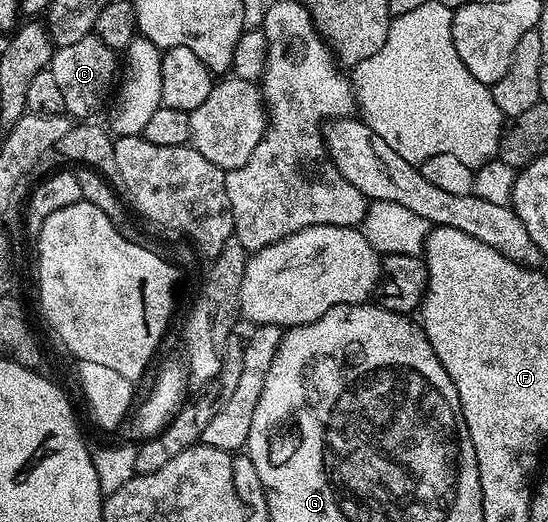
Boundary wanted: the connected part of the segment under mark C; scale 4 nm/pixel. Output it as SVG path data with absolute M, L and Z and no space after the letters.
M89 35L78 39L78 43L70 43L70 47L59 47L53 52L50 68L54 79L62 90L64 113L76 119L88 119L109 100L118 81L117 50L106 47L102 39Z

